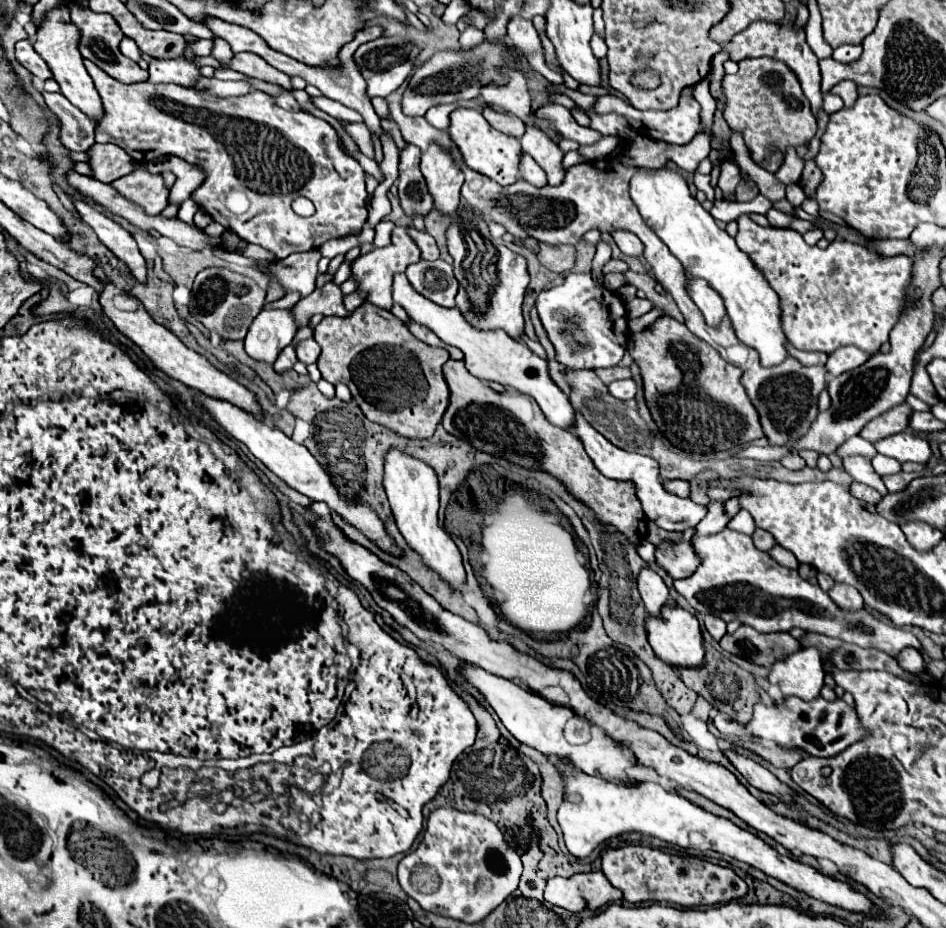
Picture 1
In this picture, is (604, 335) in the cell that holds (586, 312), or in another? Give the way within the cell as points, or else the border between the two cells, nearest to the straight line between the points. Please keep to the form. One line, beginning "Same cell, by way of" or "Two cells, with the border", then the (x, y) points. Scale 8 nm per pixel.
Same cell, by way of (598, 325)

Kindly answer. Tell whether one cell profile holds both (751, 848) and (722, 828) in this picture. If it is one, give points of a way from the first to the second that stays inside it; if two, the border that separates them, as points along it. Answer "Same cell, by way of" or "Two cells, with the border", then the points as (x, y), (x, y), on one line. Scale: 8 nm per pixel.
Same cell, by way of (750, 843)

